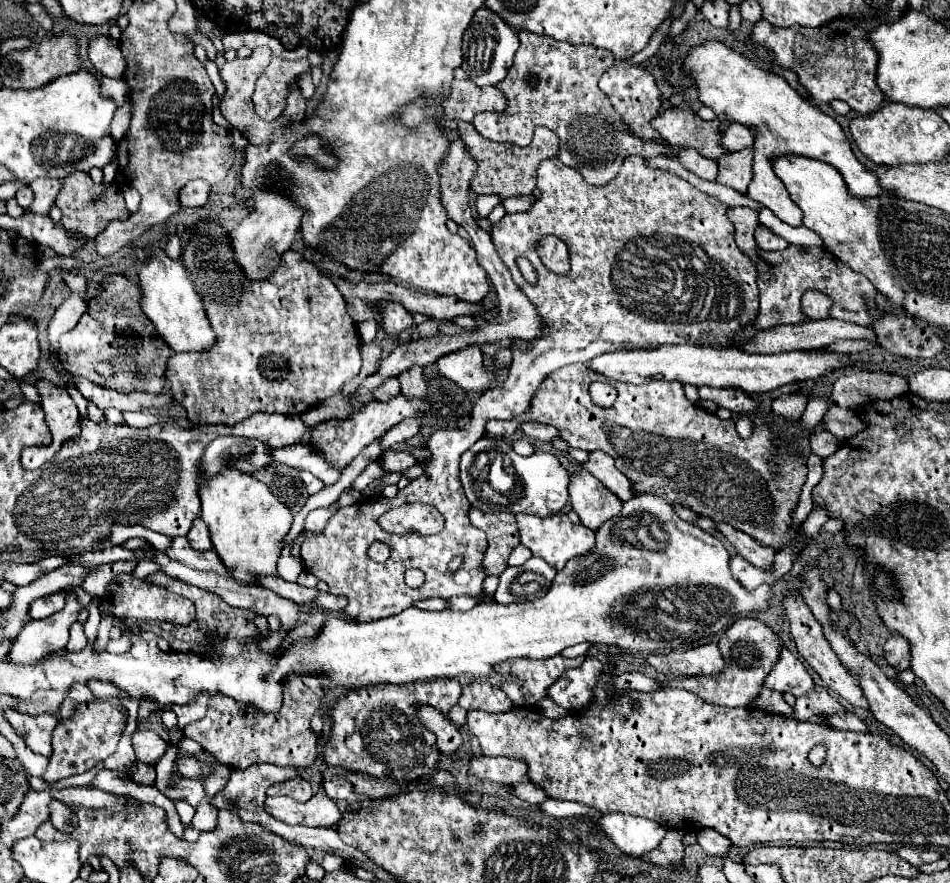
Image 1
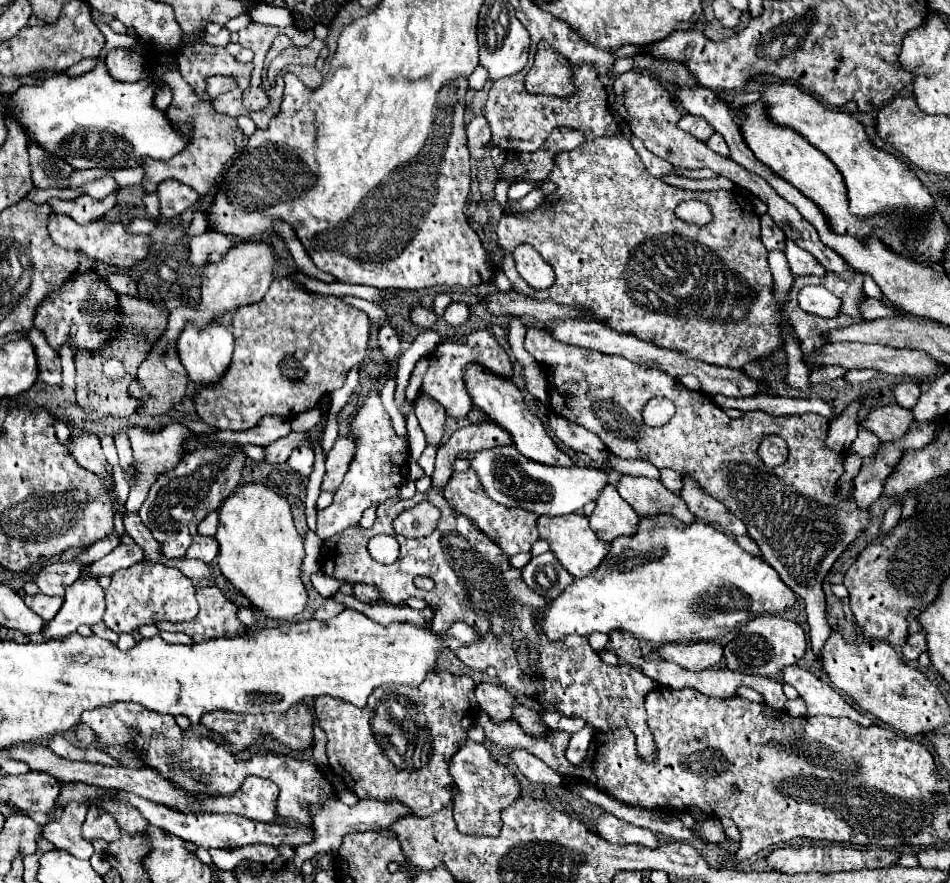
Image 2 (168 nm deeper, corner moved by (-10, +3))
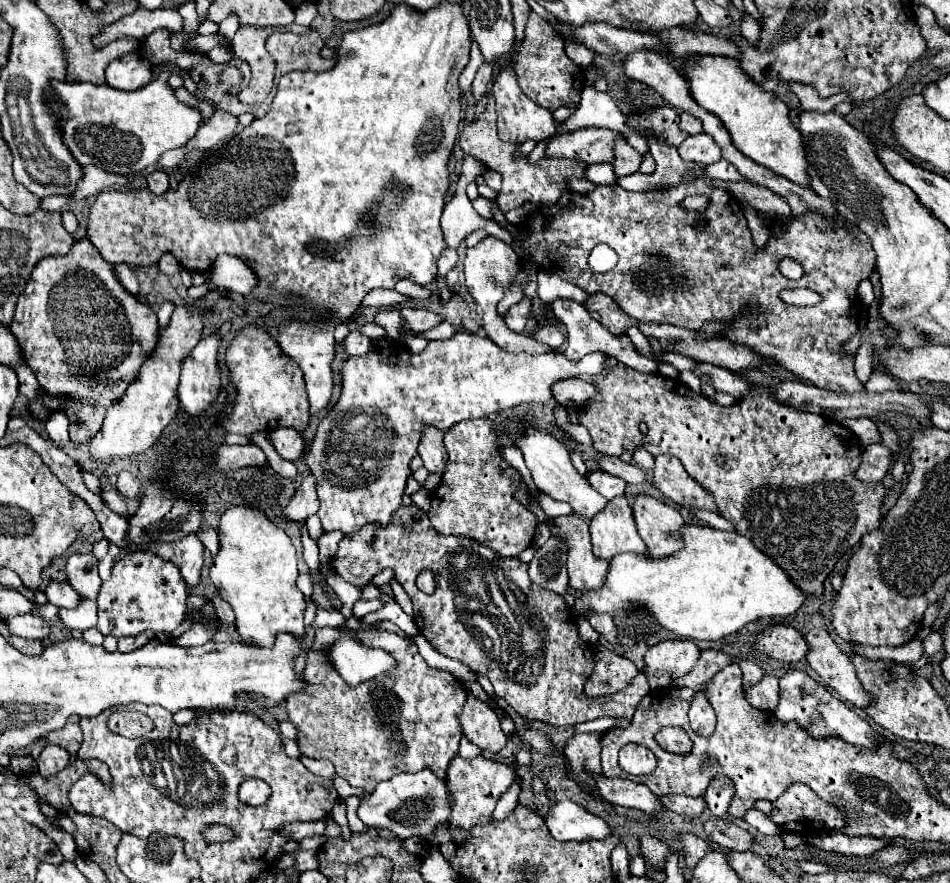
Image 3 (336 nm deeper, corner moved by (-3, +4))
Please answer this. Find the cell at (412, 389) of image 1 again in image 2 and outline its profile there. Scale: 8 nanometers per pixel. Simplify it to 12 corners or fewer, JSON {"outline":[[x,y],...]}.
{"outline":[[420,394],[414,412],[428,444],[438,446],[446,422],[444,406]]}

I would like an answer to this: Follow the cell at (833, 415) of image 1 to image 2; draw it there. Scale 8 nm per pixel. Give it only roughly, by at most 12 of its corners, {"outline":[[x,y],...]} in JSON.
{"outline":[[898,404],[872,408],[860,424],[880,440],[908,432],[912,410]]}

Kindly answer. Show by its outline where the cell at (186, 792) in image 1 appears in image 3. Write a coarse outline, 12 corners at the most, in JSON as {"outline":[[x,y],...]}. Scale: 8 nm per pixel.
{"outline":[[247,779],[239,799],[247,805],[261,805],[271,789],[261,779]]}

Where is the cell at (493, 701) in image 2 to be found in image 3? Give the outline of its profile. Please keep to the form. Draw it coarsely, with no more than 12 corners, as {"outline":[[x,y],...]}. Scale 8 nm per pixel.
{"outline":[[469,695],[459,717],[463,735],[499,753],[507,735],[499,717]]}

